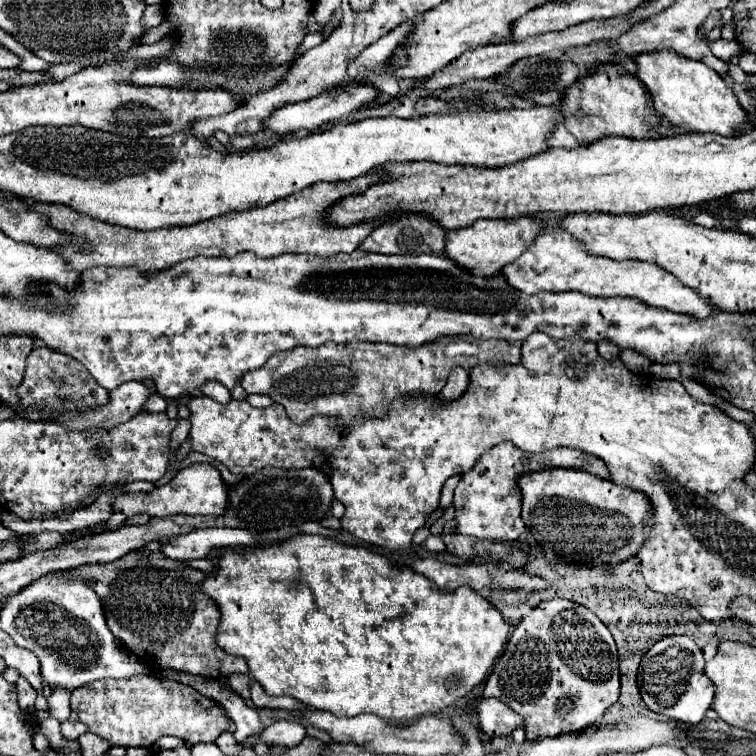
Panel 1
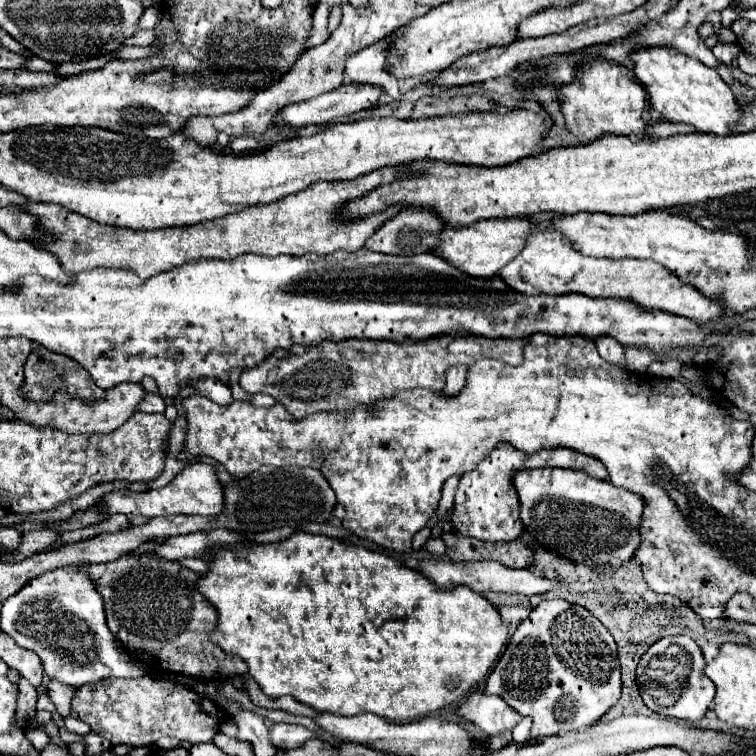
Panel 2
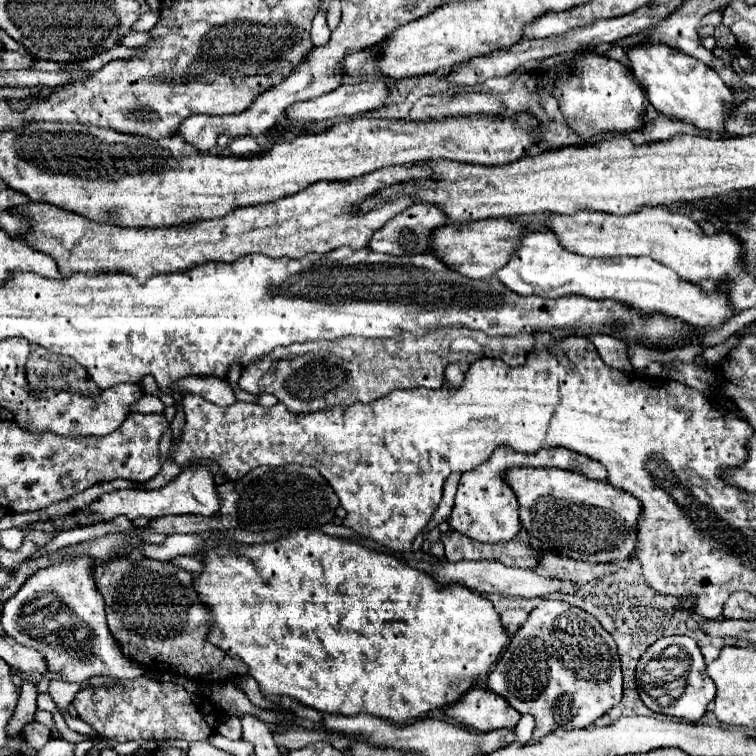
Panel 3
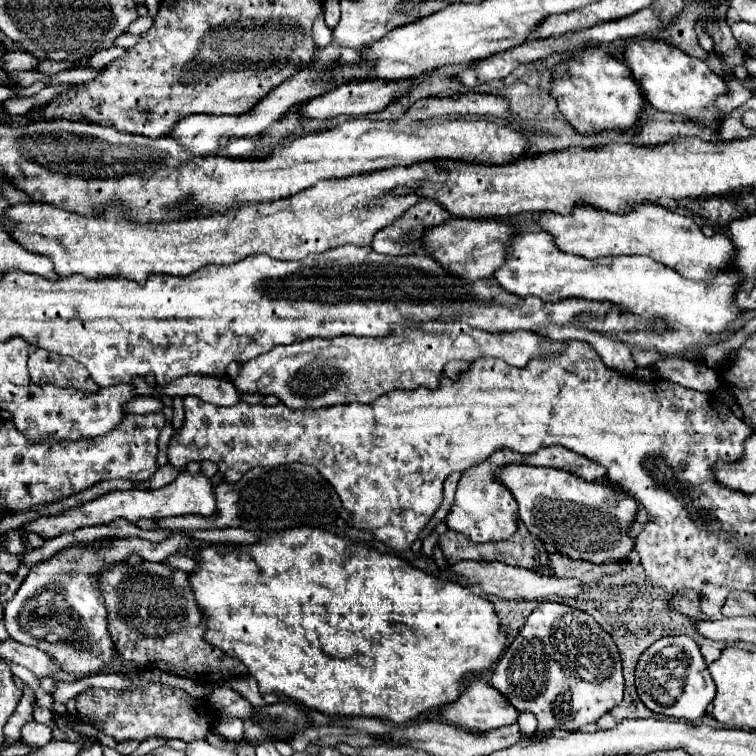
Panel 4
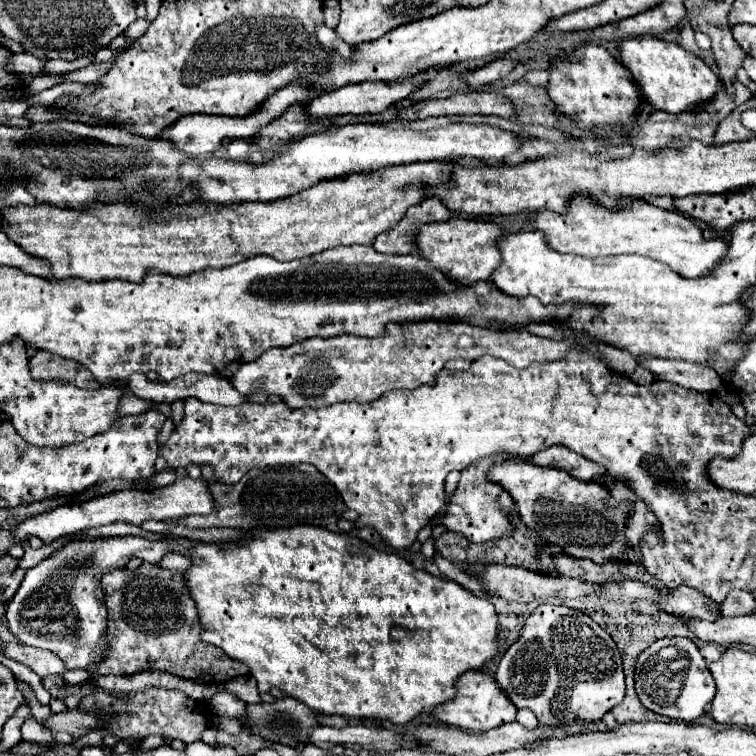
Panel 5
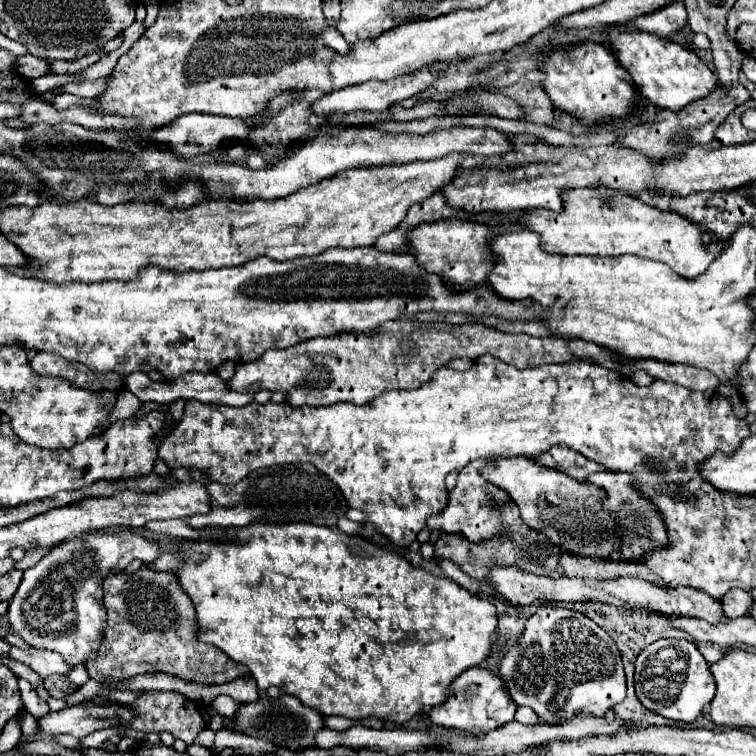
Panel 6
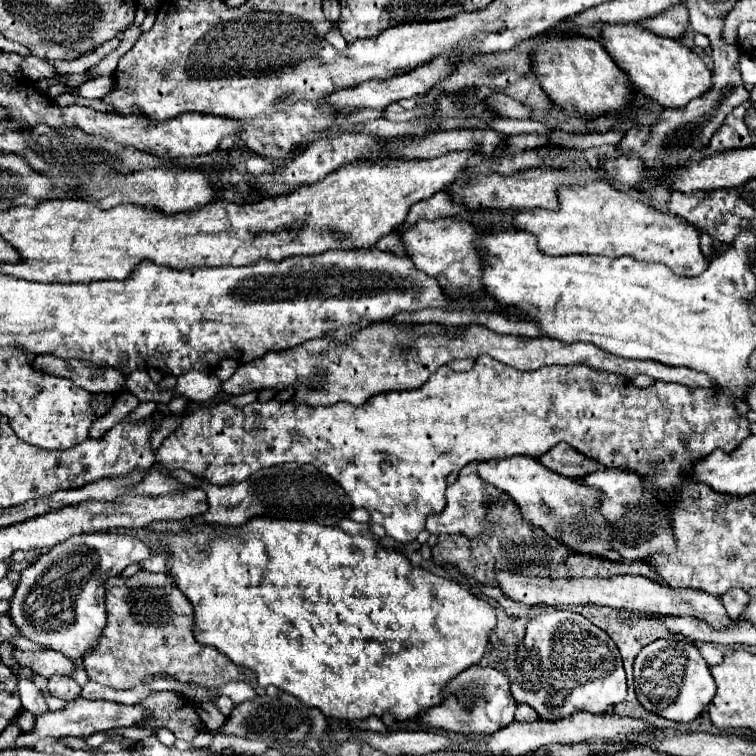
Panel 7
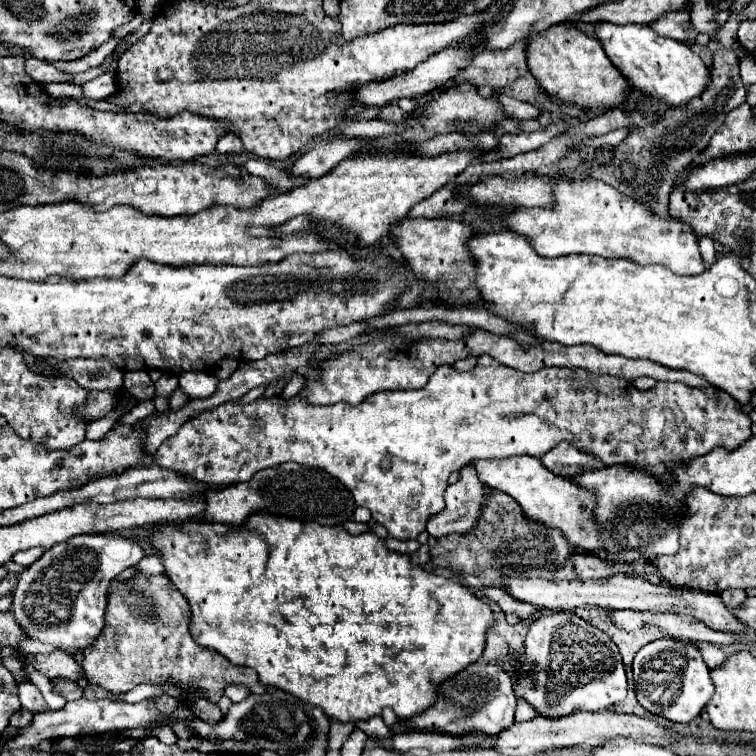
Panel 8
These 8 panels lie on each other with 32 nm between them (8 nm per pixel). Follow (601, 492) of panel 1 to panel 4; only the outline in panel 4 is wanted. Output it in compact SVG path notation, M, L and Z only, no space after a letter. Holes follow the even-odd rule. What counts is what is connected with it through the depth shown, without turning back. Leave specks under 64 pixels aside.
M506 466L496 472L496 478L514 494L524 526L558 554L602 564L626 560L634 550L628 532L638 514L638 500L628 494L620 496L614 486L580 480L580 476L556 468L534 466Z

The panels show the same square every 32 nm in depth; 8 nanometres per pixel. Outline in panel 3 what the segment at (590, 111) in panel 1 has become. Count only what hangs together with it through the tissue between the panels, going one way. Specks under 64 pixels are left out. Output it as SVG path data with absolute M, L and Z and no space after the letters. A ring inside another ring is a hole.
M586 52L570 68L574 78L558 82L554 96L560 104L560 112L564 114L568 128L574 134L578 134L584 140L590 140L604 132L626 134L626 132L640 132L644 128L646 94L636 84L636 78L632 76L632 70L628 66L610 60L602 54L598 56Z

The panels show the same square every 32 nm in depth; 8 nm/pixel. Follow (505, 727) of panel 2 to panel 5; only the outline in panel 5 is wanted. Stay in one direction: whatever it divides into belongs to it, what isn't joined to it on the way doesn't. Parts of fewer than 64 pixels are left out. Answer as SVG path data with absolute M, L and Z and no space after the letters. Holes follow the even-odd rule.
M472 670L460 676L458 680L458 694L454 700L438 706L434 710L434 716L438 722L448 724L448 726L458 726L466 732L488 732L492 728L498 728L502 724L514 722L516 720L516 706L508 700L508 696L496 686L490 674Z

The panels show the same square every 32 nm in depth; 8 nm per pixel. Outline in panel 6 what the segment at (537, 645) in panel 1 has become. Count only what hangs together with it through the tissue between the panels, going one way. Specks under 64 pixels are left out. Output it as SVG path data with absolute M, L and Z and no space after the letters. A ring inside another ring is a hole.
M542 604L528 618L520 642L514 644L502 658L498 676L504 680L514 704L532 708L542 724L556 724L560 720L570 720L578 714L604 716L626 696L624 668L620 660L620 650L616 648L614 640L588 616L568 608L560 608L556 604Z

